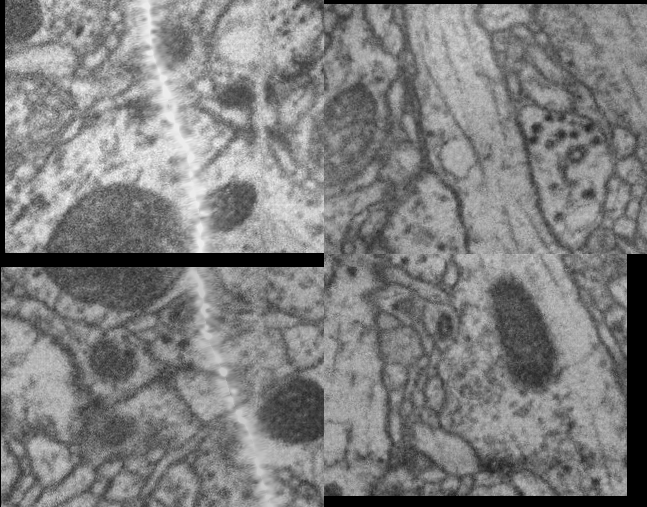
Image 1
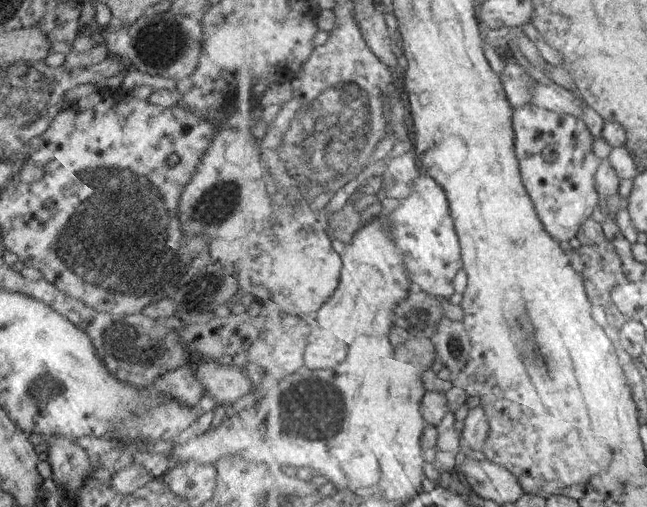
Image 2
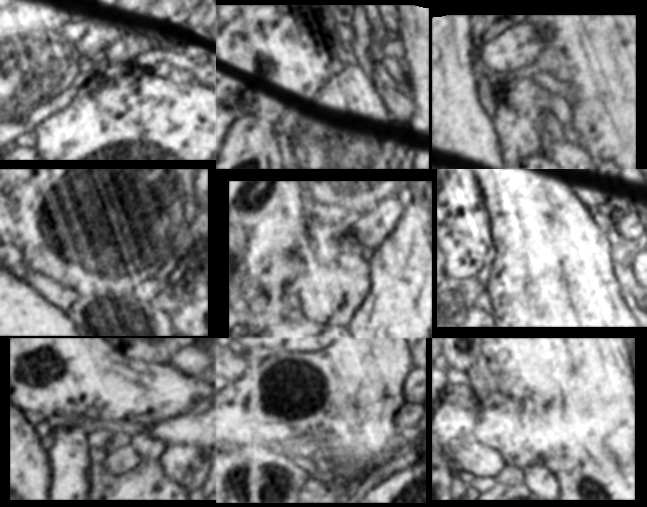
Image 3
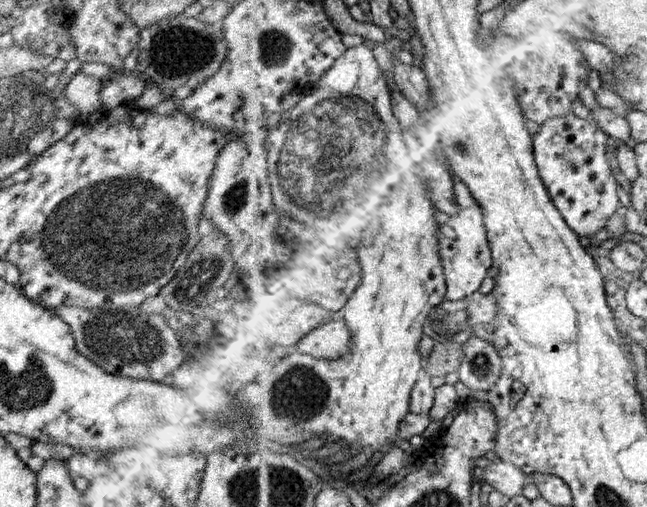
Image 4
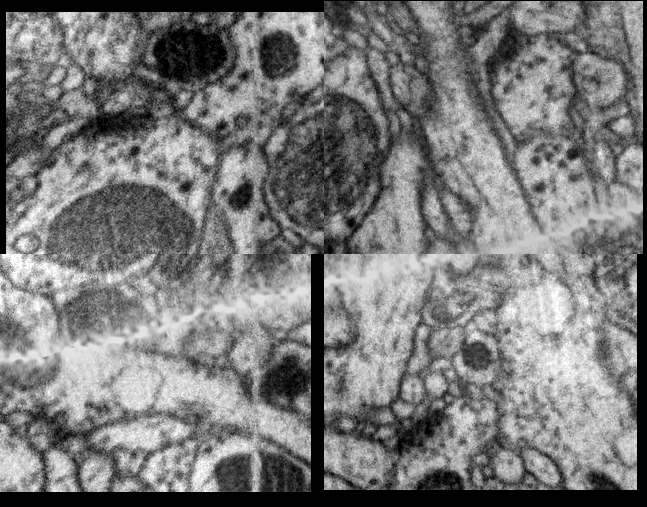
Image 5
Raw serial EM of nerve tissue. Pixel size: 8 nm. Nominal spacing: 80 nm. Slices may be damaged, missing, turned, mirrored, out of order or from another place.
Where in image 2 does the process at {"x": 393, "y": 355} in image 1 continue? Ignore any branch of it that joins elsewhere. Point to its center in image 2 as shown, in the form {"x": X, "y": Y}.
{"x": 414, "y": 357}

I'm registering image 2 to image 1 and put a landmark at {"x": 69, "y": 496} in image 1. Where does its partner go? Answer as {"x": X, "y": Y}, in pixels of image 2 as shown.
{"x": 80, "y": 483}

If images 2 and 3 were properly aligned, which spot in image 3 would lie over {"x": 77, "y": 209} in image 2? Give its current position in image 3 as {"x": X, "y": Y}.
{"x": 60, "y": 180}

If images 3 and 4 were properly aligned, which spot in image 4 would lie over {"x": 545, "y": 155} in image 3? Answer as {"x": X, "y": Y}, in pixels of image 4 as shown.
{"x": 569, "y": 110}

